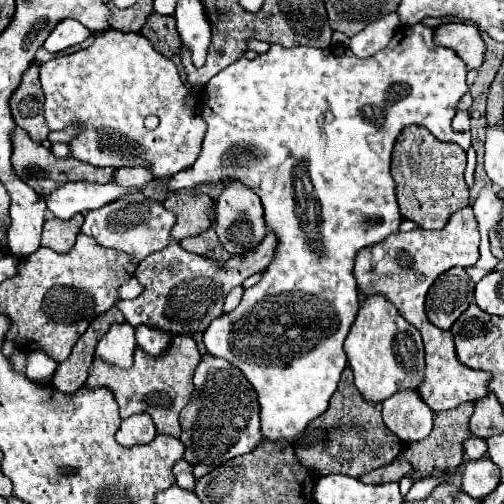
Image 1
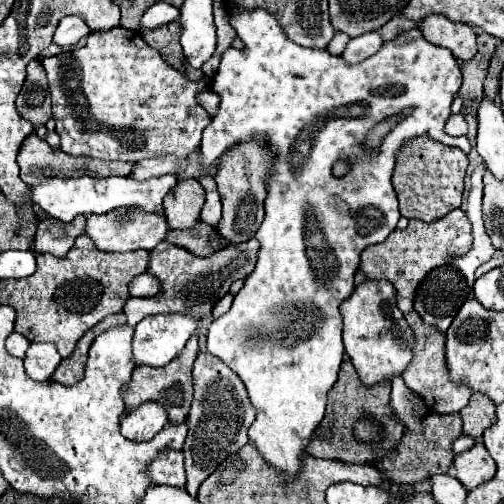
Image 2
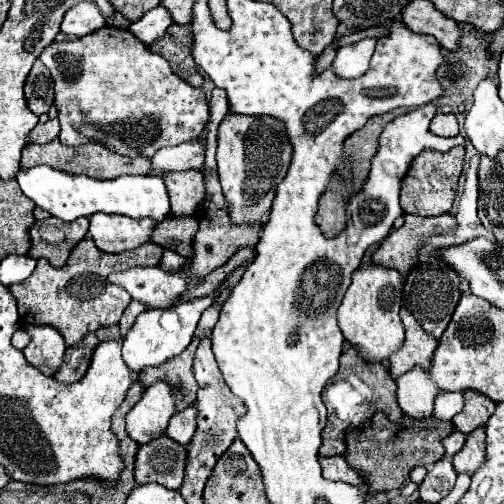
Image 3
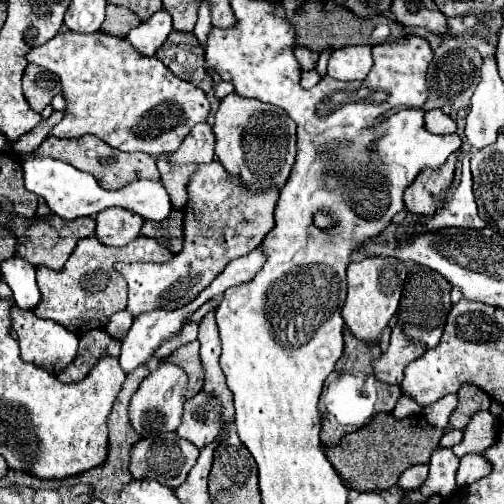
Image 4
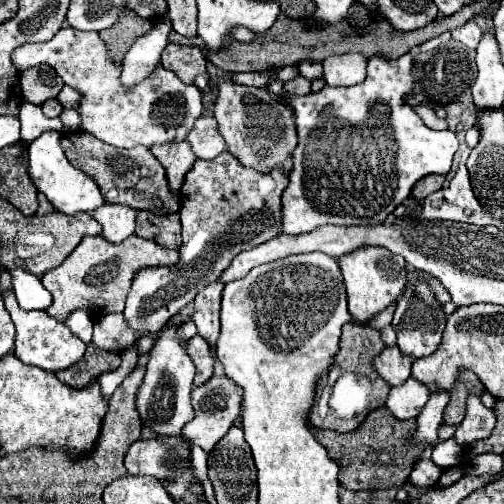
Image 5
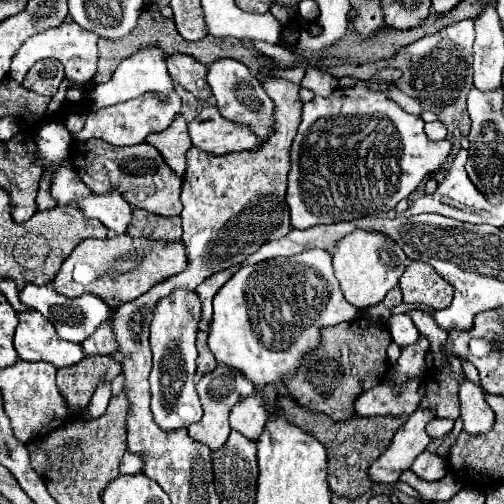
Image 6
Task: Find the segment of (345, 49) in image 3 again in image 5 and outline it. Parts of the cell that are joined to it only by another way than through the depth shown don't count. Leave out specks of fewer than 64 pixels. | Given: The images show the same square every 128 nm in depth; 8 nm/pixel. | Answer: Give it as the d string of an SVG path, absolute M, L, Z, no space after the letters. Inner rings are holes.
M348 52L340 56L328 56L322 64L328 86L354 86L366 78L368 58L358 52Z

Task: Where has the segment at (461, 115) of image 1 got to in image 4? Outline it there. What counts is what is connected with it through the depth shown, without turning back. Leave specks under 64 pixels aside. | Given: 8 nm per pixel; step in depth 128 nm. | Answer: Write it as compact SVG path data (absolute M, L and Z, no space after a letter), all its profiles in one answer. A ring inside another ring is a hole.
M430 110L426 112L426 128L434 134L454 134L456 122L442 110Z

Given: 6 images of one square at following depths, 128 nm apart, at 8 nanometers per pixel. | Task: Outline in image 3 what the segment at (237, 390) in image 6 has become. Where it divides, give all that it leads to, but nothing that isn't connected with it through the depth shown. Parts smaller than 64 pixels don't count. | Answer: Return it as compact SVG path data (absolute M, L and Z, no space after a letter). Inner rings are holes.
M190 406L184 412L178 412L176 416L172 416L164 436L168 436L168 438L176 440L178 444L186 446L188 440L194 436L194 430L196 430L196 408Z

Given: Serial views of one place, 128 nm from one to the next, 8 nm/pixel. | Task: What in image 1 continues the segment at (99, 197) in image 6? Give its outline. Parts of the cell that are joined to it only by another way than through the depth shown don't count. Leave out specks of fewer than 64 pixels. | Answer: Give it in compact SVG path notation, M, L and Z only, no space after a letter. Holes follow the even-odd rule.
M132 192L102 208L90 210L84 218L80 232L86 236L92 236L100 246L124 250L130 256L130 260L138 264L152 252L158 252L170 244L172 240L170 230L174 222L176 222L174 212L168 212L160 200L148 198L142 192Z

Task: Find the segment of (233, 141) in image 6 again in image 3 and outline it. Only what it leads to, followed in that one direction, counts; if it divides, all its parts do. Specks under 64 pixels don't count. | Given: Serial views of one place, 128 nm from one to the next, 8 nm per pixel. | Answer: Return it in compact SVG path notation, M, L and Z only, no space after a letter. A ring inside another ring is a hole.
M194 140L194 144L178 144L172 148L160 148L152 158L152 174L180 172L180 170L202 170L204 166L204 146Z

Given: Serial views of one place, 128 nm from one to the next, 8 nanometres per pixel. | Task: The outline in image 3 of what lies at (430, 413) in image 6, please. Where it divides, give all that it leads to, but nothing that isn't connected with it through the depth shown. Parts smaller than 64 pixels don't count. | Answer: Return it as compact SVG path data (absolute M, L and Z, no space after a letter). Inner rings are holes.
M440 392L434 400L434 414L438 420L452 420L464 406L464 392Z

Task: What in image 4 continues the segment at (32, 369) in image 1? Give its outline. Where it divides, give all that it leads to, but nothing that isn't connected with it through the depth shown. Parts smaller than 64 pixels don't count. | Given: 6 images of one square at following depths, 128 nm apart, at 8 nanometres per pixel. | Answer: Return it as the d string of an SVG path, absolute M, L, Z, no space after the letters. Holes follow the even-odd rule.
M16 306L12 310L12 318L14 318L12 328L18 334L22 360L36 364L36 366L44 368L50 374L60 374L76 358L78 336L68 332L64 326L56 324L54 320L42 320L42 318L34 316L32 310L22 310L22 308L16 308Z

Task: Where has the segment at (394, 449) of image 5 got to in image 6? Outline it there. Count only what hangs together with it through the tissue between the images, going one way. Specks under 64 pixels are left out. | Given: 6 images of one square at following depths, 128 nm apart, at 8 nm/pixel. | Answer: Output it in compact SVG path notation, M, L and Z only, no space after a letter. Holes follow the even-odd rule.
M278 398L276 408L292 424L300 426L304 432L316 436L324 444L324 448L328 450L330 490L334 494L346 496L346 498L356 498L374 486L374 482L368 476L368 468L372 466L376 456L380 456L388 448L396 430L408 420L406 416L398 416L398 418L392 418L392 416L370 416L370 418L352 416L352 420L334 422L334 420L328 420L328 416L308 412L304 406L300 406L296 400L290 400L290 398Z

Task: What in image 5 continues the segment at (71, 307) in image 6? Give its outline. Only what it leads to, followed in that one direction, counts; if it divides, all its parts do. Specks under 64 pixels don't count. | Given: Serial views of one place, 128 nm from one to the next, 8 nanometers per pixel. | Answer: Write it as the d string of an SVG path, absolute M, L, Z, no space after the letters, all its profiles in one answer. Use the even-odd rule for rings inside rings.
M24 268L10 270L12 276L12 288L18 298L20 308L24 310L46 310L48 304L52 304L50 292L42 286L40 278L30 274ZM76 310L68 316L66 320L66 326L82 340L82 342L90 342L92 340L92 318L82 312L82 310Z

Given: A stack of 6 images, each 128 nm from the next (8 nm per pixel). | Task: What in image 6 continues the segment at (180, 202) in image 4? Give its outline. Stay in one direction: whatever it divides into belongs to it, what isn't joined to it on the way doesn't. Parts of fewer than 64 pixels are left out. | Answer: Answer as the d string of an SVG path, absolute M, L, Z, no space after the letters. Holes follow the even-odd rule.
M176 116L172 126L160 134L152 134L146 140L152 144L164 158L164 162L176 172L176 176L184 176L186 172L186 152L192 148L192 140L188 136L184 116Z

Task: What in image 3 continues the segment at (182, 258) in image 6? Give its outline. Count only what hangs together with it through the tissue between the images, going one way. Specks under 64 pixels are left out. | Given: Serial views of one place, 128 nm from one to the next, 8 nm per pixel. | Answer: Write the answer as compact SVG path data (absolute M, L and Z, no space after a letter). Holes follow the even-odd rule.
M84 236L74 246L68 262L62 268L52 268L52 264L46 258L40 258L36 270L28 280L8 286L8 290L18 302L20 326L26 326L26 324L52 326L62 334L66 346L74 346L88 332L102 326L116 324L132 298L122 286L108 282L108 276L112 272L122 272L134 266L158 266L162 258L162 250L164 248L148 242L140 246L136 252L132 250L132 252L120 252L120 254L104 254L94 246L90 236Z

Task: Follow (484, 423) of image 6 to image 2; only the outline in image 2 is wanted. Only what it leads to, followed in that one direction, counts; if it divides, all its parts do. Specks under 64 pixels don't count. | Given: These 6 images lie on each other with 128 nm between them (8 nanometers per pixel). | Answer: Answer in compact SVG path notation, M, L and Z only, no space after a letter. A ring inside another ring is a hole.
M476 440L474 448L470 448L468 452L458 454L454 460L454 466L458 470L456 478L462 482L466 490L486 484L496 474L496 464L488 454L488 450L484 448L482 440Z

